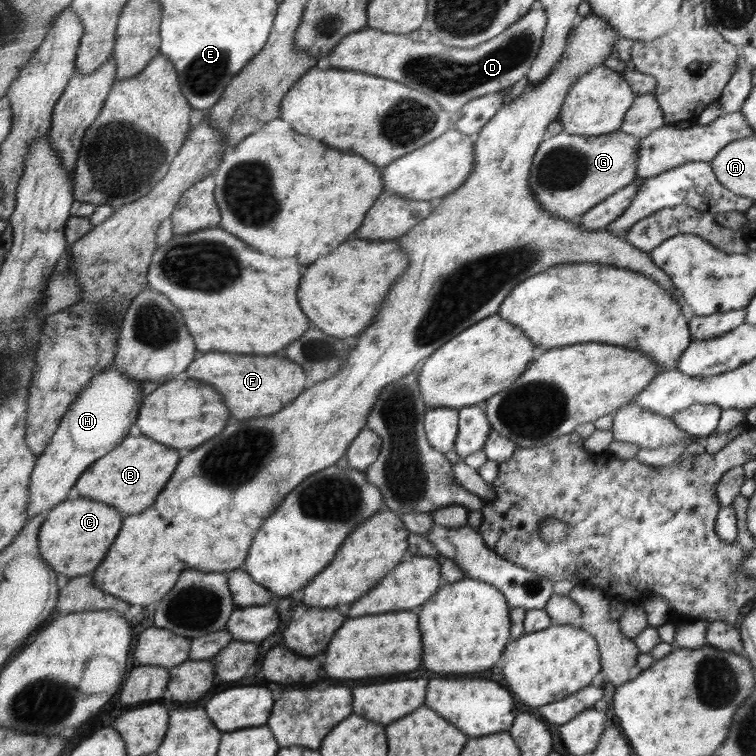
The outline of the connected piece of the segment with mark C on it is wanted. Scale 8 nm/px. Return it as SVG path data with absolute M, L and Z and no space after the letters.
M79 498L81 500L63 502L59 504L59 508L51 510L49 520L43 522L39 533L39 550L47 564L51 565L55 572L60 572L67 578L71 576L70 579L73 579L73 576L91 574L105 560L123 524L121 514L109 504Z

